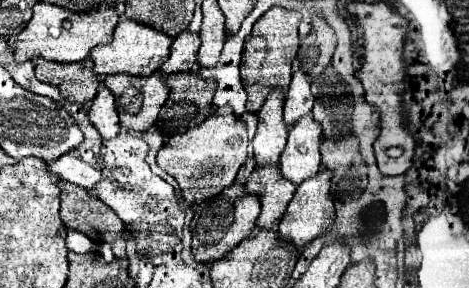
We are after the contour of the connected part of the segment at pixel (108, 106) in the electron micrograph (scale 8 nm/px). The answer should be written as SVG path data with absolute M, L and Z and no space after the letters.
M100 87L98 95L90 103L88 117L94 123L94 127L100 131L100 135L104 135L104 139L112 139L118 135L120 119L116 111L116 101L110 89Z

